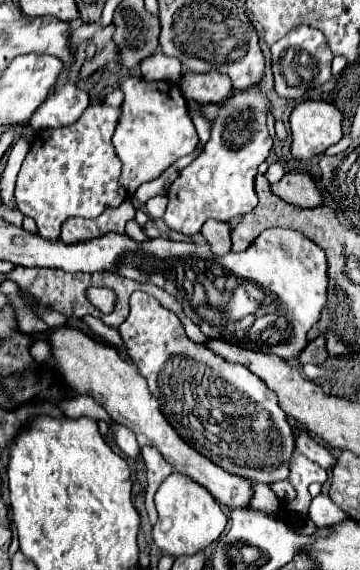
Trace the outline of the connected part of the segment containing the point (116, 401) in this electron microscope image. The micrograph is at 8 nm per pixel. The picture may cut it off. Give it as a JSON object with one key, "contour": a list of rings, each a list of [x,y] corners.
{"contour":[[[68,324],[58,326],[58,328],[48,328],[46,332],[42,332],[42,336],[46,336],[46,340],[50,344],[52,360],[56,362],[64,380],[78,394],[92,396],[112,416],[114,422],[130,428],[140,446],[156,448],[162,454],[162,458],[176,472],[180,472],[180,474],[192,478],[194,482],[198,482],[200,486],[204,486],[218,502],[226,504],[228,508],[234,508],[234,506],[244,508],[248,504],[248,500],[252,496],[250,482],[246,478],[224,472],[222,468],[218,468],[216,464],[206,460],[204,456],[198,456],[198,452],[194,452],[194,448],[190,448],[174,432],[174,428],[170,428],[170,424],[166,422],[166,418],[160,412],[158,402],[154,400],[154,396],[150,396],[150,392],[146,388],[146,380],[140,376],[140,372],[136,370],[134,364],[128,364],[128,360],[124,360],[120,356],[120,352],[116,348],[96,342],[90,336],[86,336],[84,332],[68,326]]]}

